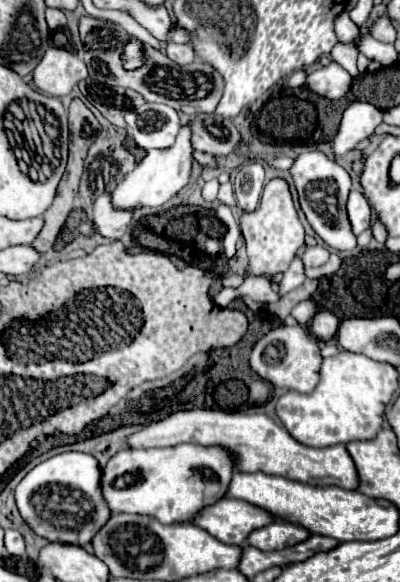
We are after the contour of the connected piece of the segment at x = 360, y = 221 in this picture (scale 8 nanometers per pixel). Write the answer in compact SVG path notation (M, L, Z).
M356 188L350 190L350 196L348 196L348 204L346 204L346 210L348 210L348 218L350 218L350 226L354 230L354 234L362 234L366 228L370 228L370 206L368 206L368 200L364 198L364 194Z

